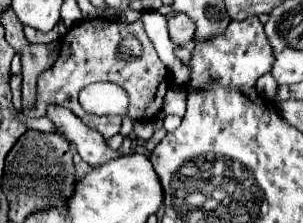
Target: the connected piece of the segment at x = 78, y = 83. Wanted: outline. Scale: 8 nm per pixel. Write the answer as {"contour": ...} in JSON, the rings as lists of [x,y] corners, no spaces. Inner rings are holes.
{"contour":[[[94,18],[94,20],[82,20],[78,26],[70,28],[66,36],[60,40],[60,56],[56,58],[54,66],[44,70],[38,76],[38,102],[36,108],[28,110],[26,116],[38,118],[44,116],[44,110],[48,104],[60,104],[70,108],[78,118],[88,124],[90,128],[98,130],[104,138],[110,138],[120,132],[120,118],[116,116],[94,116],[86,114],[80,104],[78,104],[78,90],[92,84],[92,82],[116,82],[120,84],[128,96],[130,96],[130,106],[128,106],[128,116],[132,120],[152,120],[160,110],[164,102],[164,94],[168,90],[168,70],[160,62],[154,44],[148,40],[142,20],[136,20],[132,24],[122,22],[122,20],[106,20],[106,18]],[[136,36],[144,42],[144,56],[130,58],[130,56],[120,56],[118,46],[124,38]]]}

